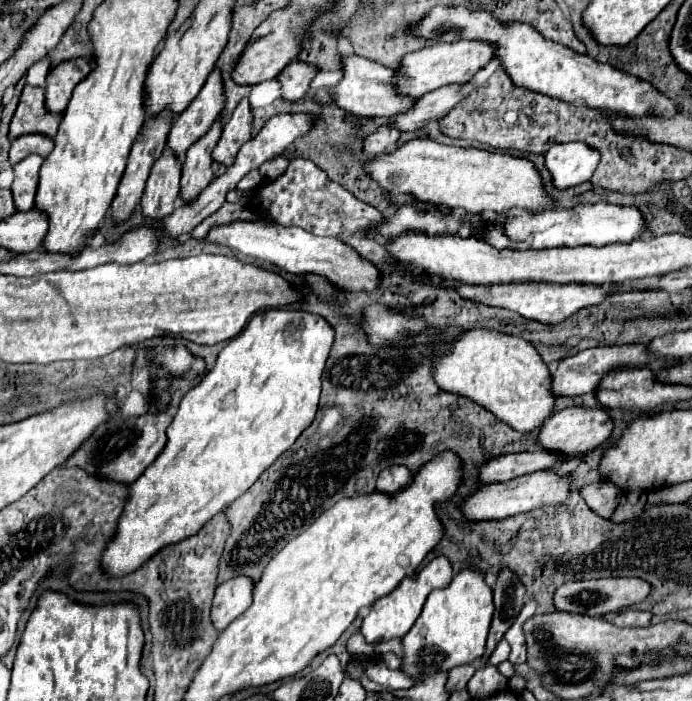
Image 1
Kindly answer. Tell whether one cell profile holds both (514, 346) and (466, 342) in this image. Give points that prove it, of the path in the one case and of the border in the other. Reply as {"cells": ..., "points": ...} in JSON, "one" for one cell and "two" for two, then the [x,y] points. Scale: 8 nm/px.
{"cells":"one","points":[[491,342]]}

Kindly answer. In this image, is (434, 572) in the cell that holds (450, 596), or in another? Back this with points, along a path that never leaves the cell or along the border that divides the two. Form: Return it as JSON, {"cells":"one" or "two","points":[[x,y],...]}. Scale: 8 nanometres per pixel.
{"cells":"two","points":[[402,638],[419,618],[429,593],[435,589],[447,587],[454,576]]}

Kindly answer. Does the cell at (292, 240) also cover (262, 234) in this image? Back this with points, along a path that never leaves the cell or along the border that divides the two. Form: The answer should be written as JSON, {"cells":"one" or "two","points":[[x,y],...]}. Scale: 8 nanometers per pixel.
{"cells":"one","points":[[273,238]]}

